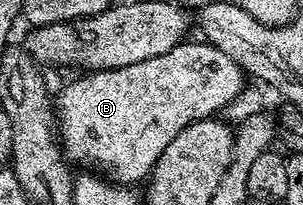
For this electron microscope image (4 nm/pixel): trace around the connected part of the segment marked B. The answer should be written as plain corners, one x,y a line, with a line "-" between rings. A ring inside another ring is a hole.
206,42
191,43
178,44
173,50
169,50
169,54
157,54
157,58
145,58
145,62
133,62
133,66
121,66
100,72
88,71
86,74
79,74
76,80
69,81
60,90
59,96
57,92
57,135
66,159
72,165
83,164
79,166
87,170
98,170
106,179
114,183
133,186
137,184
137,180
143,182
148,179
158,158
161,157
161,154
165,154
165,146
169,146
169,142
173,142
173,138
177,138
177,134
181,134
181,130
185,130
185,126
198,120
212,119
216,114
222,113
228,104
232,104
245,87
243,69
237,66
237,62
233,62
233,58
228,58
223,51
217,50
217,46

